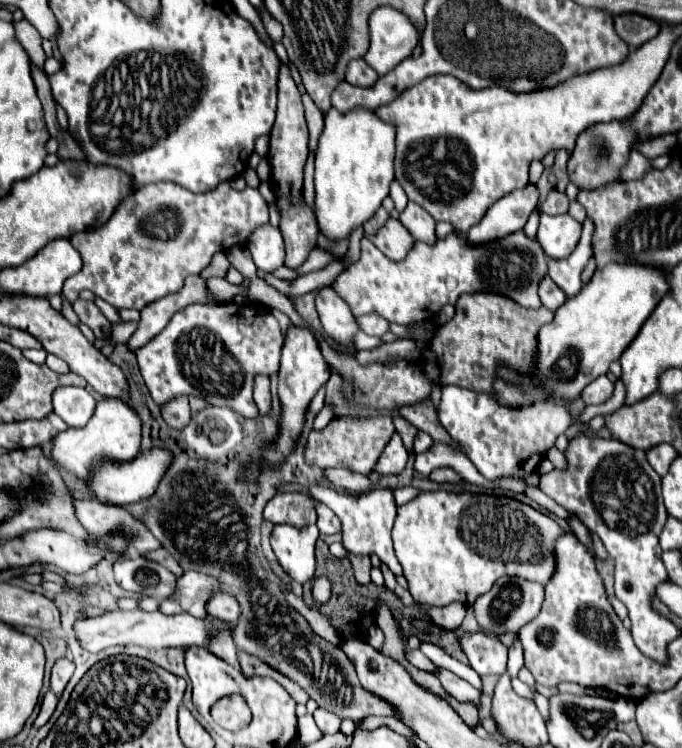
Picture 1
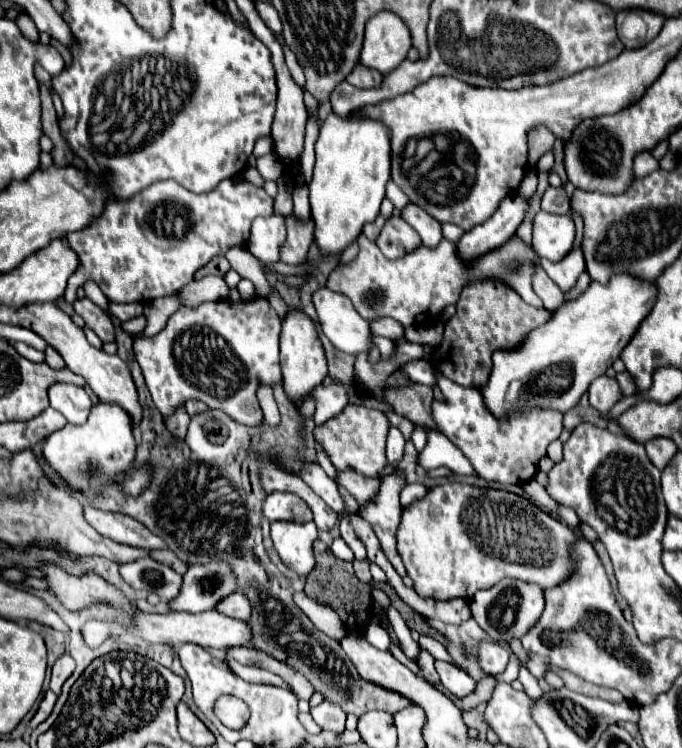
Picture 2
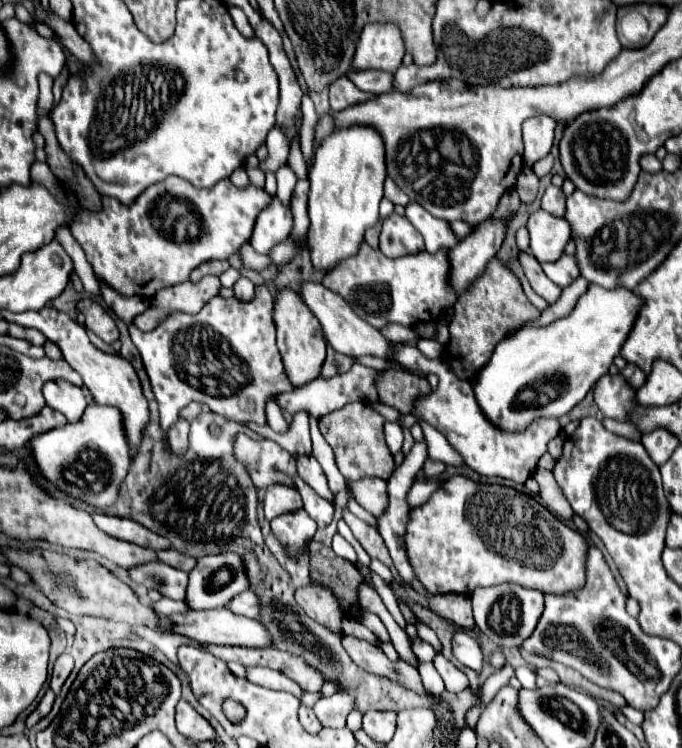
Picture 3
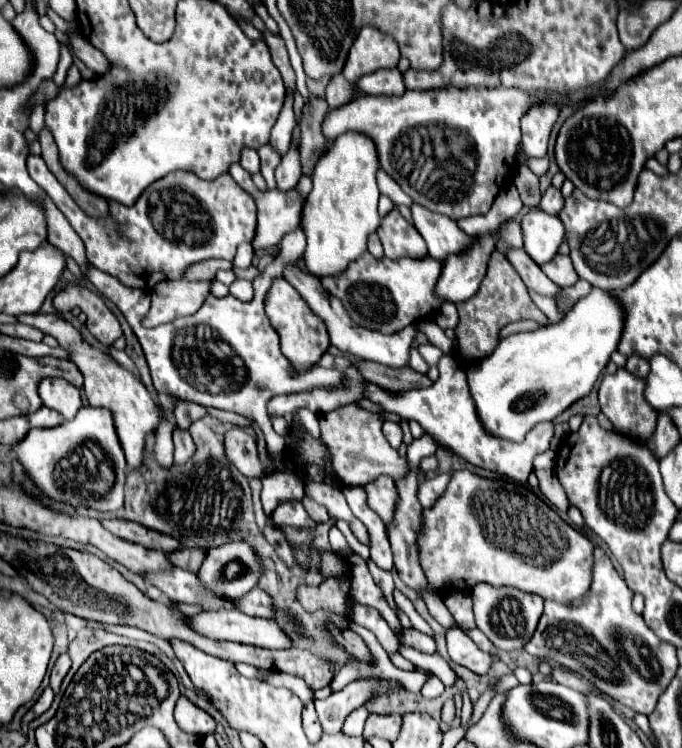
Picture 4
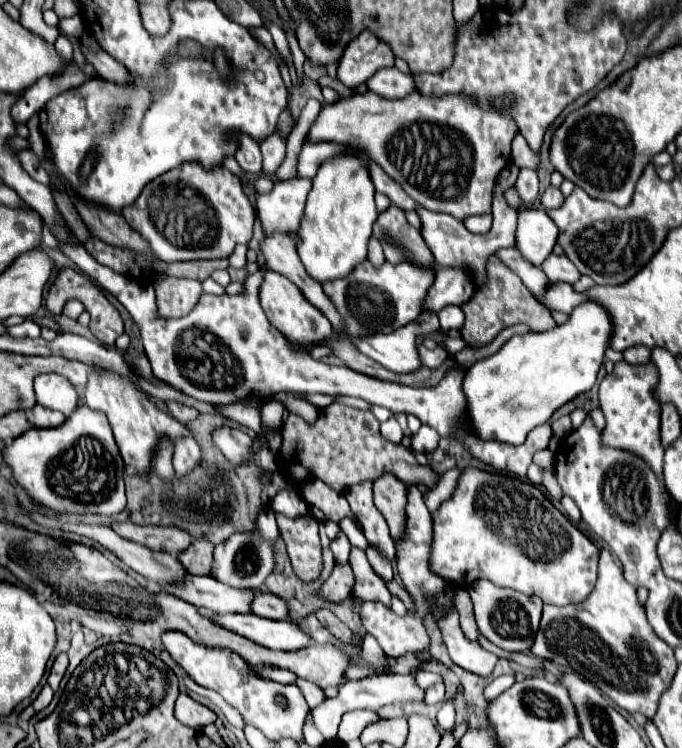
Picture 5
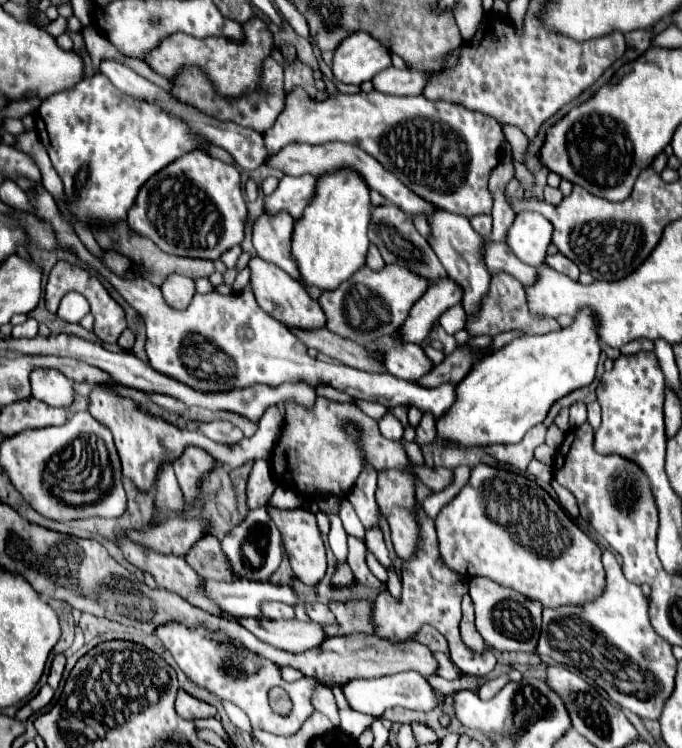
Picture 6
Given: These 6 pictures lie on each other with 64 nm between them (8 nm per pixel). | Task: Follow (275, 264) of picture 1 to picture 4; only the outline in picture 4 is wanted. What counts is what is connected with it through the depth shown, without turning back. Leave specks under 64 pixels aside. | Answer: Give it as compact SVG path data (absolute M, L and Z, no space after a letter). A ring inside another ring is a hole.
M232 164L230 166L230 176L248 192L252 194L252 198L256 200L256 206L258 206L258 228L256 228L256 238L254 238L254 248L270 248L270 246L276 246L280 244L282 236L286 232L294 232L298 230L298 224L300 224L300 212L302 212L302 206L304 206L304 198L300 194L300 190L296 188L290 188L290 190L280 190L280 188L274 188L274 190L266 190L266 192L260 192L250 174L240 166L240 164Z

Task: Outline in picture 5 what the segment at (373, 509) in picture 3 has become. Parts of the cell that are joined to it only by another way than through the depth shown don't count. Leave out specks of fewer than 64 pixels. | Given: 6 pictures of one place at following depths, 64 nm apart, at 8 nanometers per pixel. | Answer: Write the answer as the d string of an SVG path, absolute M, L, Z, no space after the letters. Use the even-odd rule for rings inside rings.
M382 474L374 482L374 504L388 522L390 536L394 542L400 542L406 534L406 502L408 502L408 484L392 474Z

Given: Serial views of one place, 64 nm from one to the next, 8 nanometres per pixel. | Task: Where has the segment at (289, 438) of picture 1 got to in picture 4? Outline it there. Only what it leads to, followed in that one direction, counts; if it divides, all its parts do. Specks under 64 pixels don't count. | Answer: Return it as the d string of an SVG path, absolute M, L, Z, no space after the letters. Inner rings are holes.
M284 278L272 280L272 286L266 294L264 304L266 304L266 316L268 316L270 324L280 334L282 352L288 356L288 360L292 360L294 368L306 370L312 364L316 364L320 360L320 356L324 354L324 350L330 346L330 336L328 336L324 320L320 320L320 316L316 316L308 308L308 304L302 300L302 296L296 292L296 288L292 284L288 284Z

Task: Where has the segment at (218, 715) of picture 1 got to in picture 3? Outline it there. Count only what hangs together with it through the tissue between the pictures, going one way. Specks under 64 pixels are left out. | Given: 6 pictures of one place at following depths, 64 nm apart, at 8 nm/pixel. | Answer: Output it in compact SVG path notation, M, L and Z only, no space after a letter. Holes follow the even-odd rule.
M226 699L226 702L224 702L224 712L226 712L226 716L228 716L232 722L238 722L238 720L244 716L244 708L232 699Z

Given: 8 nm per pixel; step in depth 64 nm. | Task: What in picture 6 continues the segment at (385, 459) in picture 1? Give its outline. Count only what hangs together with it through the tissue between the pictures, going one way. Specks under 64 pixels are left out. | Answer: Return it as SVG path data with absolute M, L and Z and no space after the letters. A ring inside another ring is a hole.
M390 410L378 420L378 426L380 426L380 432L382 432L386 438L390 438L390 440L400 440L400 438L402 438L402 432L404 432L402 422L400 422Z

